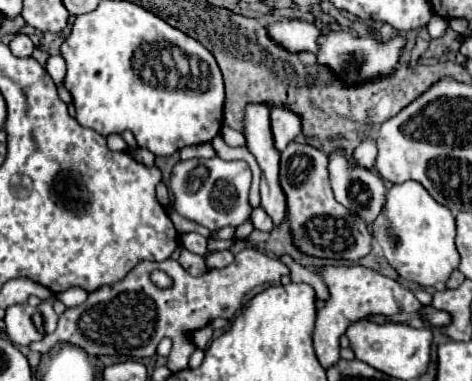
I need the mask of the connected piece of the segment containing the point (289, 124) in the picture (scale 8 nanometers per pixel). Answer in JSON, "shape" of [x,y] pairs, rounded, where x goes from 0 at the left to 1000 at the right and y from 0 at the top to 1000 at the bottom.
{"shape":[[[578,278],[574,283],[574,341],[583,362],[583,388],[595,399],[612,373],[638,352],[638,304],[617,294],[608,278]]]}

